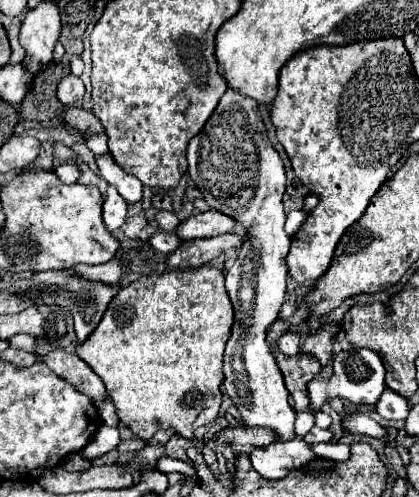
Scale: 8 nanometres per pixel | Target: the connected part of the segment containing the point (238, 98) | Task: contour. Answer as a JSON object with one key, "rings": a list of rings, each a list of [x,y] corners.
{"rings":[[[227,89],[221,101],[217,103],[213,115],[205,123],[205,127],[189,141],[187,147],[187,161],[189,161],[189,175],[195,187],[203,193],[205,203],[215,209],[223,211],[223,215],[231,215],[247,233],[247,239],[241,245],[235,265],[225,275],[225,285],[229,299],[235,309],[235,323],[231,329],[231,339],[225,347],[223,359],[223,373],[225,373],[225,389],[235,407],[243,417],[243,425],[247,427],[267,427],[279,435],[281,441],[293,439],[293,423],[295,411],[289,405],[289,393],[283,383],[283,375],[265,343],[265,333],[269,325],[279,317],[281,305],[285,301],[287,291],[287,251],[291,245],[291,237],[283,231],[285,211],[283,211],[283,193],[285,193],[285,169],[279,153],[269,145],[265,135],[265,125],[261,121],[259,109],[253,99],[239,95],[237,91]]]}

